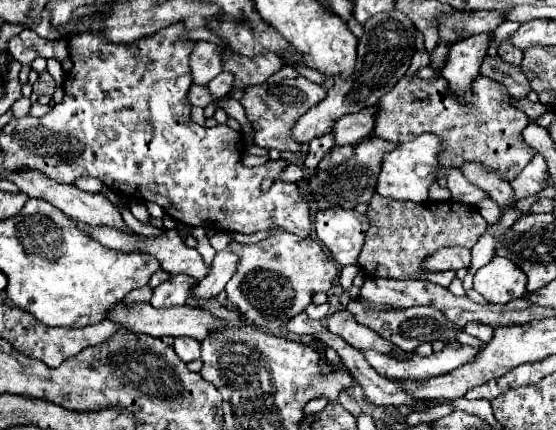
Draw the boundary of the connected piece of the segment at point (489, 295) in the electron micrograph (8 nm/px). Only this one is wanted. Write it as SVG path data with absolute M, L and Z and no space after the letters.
M494 256L474 274L474 290L492 304L506 304L526 294L526 276L512 260Z

